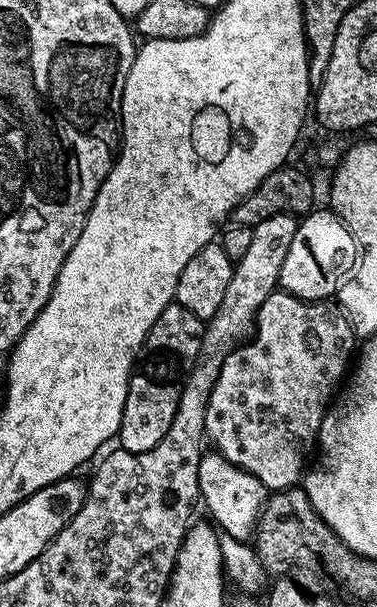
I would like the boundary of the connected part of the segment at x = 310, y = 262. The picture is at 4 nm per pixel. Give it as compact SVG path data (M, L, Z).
M328 207L320 208L313 208L311 213L305 213L299 218L294 231L294 240L290 243L290 251L282 263L279 288L303 301L327 301L335 298L340 282L345 280L356 267L358 256L356 240L350 235L350 231L342 223L342 219L337 213L333 213Z

